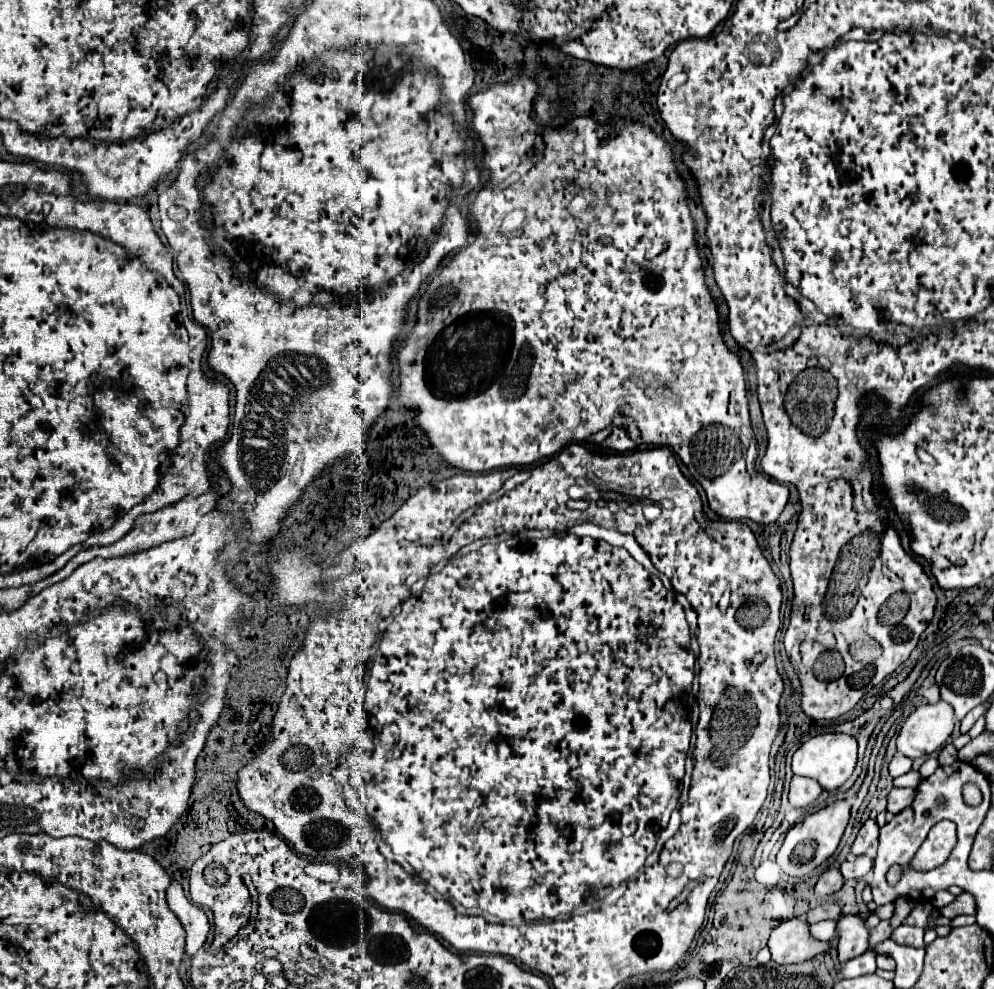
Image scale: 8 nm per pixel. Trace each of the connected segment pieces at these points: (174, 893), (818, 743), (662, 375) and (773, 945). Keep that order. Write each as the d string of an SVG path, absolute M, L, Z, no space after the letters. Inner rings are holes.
M171 881L171 885L167 887L167 903L169 909L177 915L177 919L181 921L183 929L187 931L187 945L185 945L185 953L187 955L195 955L197 949L203 947L207 933L209 933L209 919L203 913L203 909L195 903L191 903L185 893L183 887L177 881Z
M823 733L805 741L793 755L793 773L801 777L815 779L825 791L835 791L841 787L853 773L857 765L857 741L845 733Z
M529 77L515 79L511 83L499 83L487 89L485 93L477 93L469 99L473 109L473 129L479 133L479 139L485 143L485 167L491 171L493 187L485 187L479 191L469 211L477 219L477 237L475 241L459 251L439 275L433 277L427 287L427 295L419 301L417 311L417 329L407 337L401 351L397 353L401 365L401 401L415 411L417 425L427 433L429 441L437 451L455 467L465 471L489 471L495 467L515 467L515 465L531 465L539 459L551 457L561 451L569 443L597 443L609 447L613 451L631 451L641 443L671 447L671 451L687 465L693 479L701 483L707 493L707 501L711 511L725 519L751 519L759 525L773 525L781 511L787 505L789 489L783 483L771 481L761 471L757 471L757 441L749 421L747 409L747 389L743 367L739 357L733 355L721 335L717 305L713 303L709 289L703 277L703 265L695 245L695 225L687 207L687 191L685 181L675 169L673 151L657 137L649 127L637 121L613 121L607 125L597 123L593 117L577 117L571 123L555 129L549 125L539 125L531 119L533 99L537 97L537 83ZM601 183L609 189L609 199L593 199L593 191L601 191ZM575 195L583 195L595 201L589 209L595 219L585 223L569 211L569 203ZM601 237L611 237L611 245L599 243ZM647 241L667 243L667 249L653 259L645 257L646 251L653 244Z
M795 917L773 929L769 937L769 949L775 963L789 965L813 959L817 953L823 953L825 943L811 937L805 917Z

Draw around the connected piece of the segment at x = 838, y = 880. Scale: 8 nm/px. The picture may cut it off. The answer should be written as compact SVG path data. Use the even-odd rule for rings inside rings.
M827 869L827 871L819 877L819 881L817 881L817 885L815 885L815 895L819 895L819 897L829 897L829 895L837 893L837 891L843 887L843 883L845 883L845 879L843 879L843 875L839 873L839 869Z

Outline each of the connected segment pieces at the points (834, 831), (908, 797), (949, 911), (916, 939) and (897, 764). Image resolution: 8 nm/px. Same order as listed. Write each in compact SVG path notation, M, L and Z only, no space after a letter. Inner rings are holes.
M837 801L813 815L805 817L801 823L797 823L787 833L783 847L777 853L777 863L779 863L781 871L791 877L805 877L805 875L811 875L823 861L827 861L835 853L835 849L841 841L841 835L847 827L849 809L851 809L851 805L847 801Z
M893 789L889 793L889 805L887 805L887 811L897 815L901 813L903 809L907 809L915 799L915 789Z
M961 893L953 903L949 903L947 907L941 907L939 913L947 919L953 919L957 915L975 915L977 913L975 897L971 893Z
M899 925L893 933L891 933L891 939L899 945L911 945L911 947L925 947L923 943L923 933L925 929L919 929L919 927L911 927L911 925Z
M895 753L895 757L893 757L893 761L889 763L889 773L891 773L891 777L899 777L899 775L905 775L905 773L909 773L911 771L911 759L909 757L905 757L905 755L901 755L901 753Z

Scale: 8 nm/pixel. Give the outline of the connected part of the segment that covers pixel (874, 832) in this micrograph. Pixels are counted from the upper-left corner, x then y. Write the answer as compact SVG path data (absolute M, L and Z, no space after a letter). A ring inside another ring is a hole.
M867 819L867 821L863 823L863 827L861 827L861 831L859 831L853 847L851 847L853 855L865 855L867 849L877 841L877 837L879 837L879 827L877 827L877 823L875 823L873 819Z

